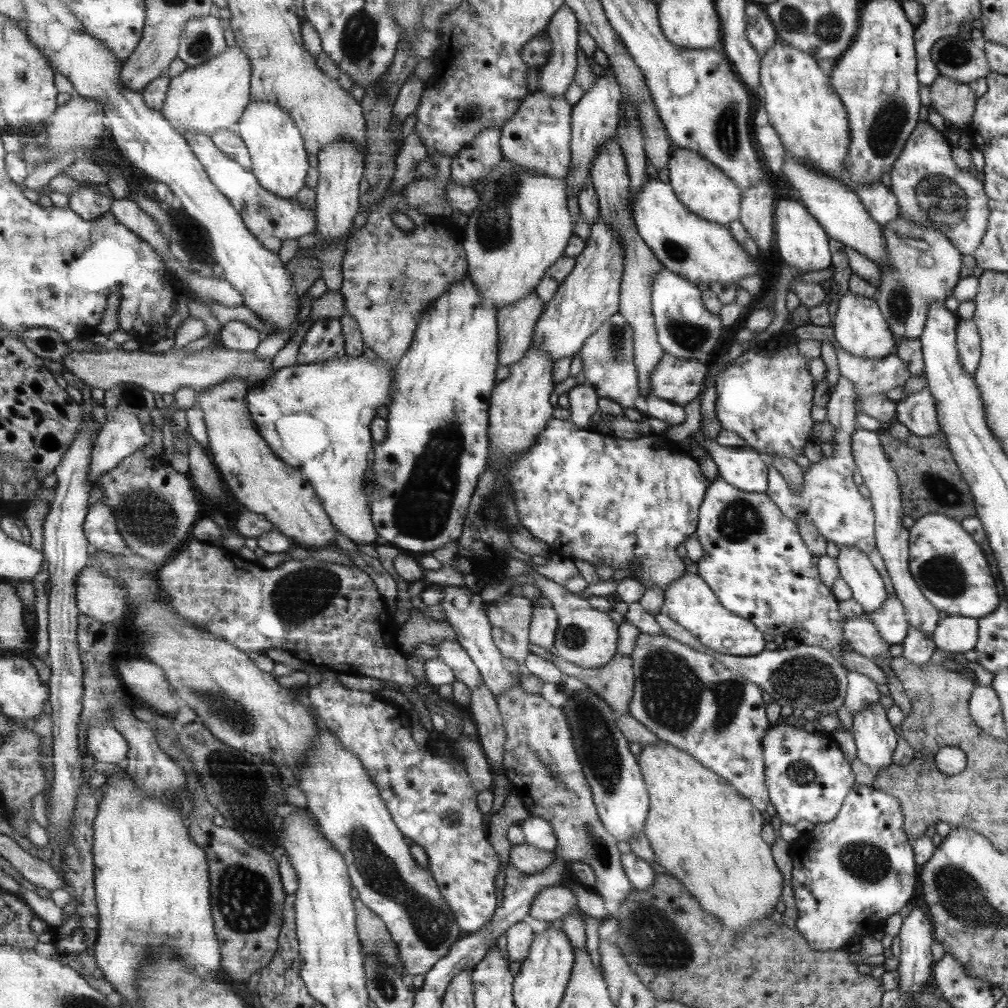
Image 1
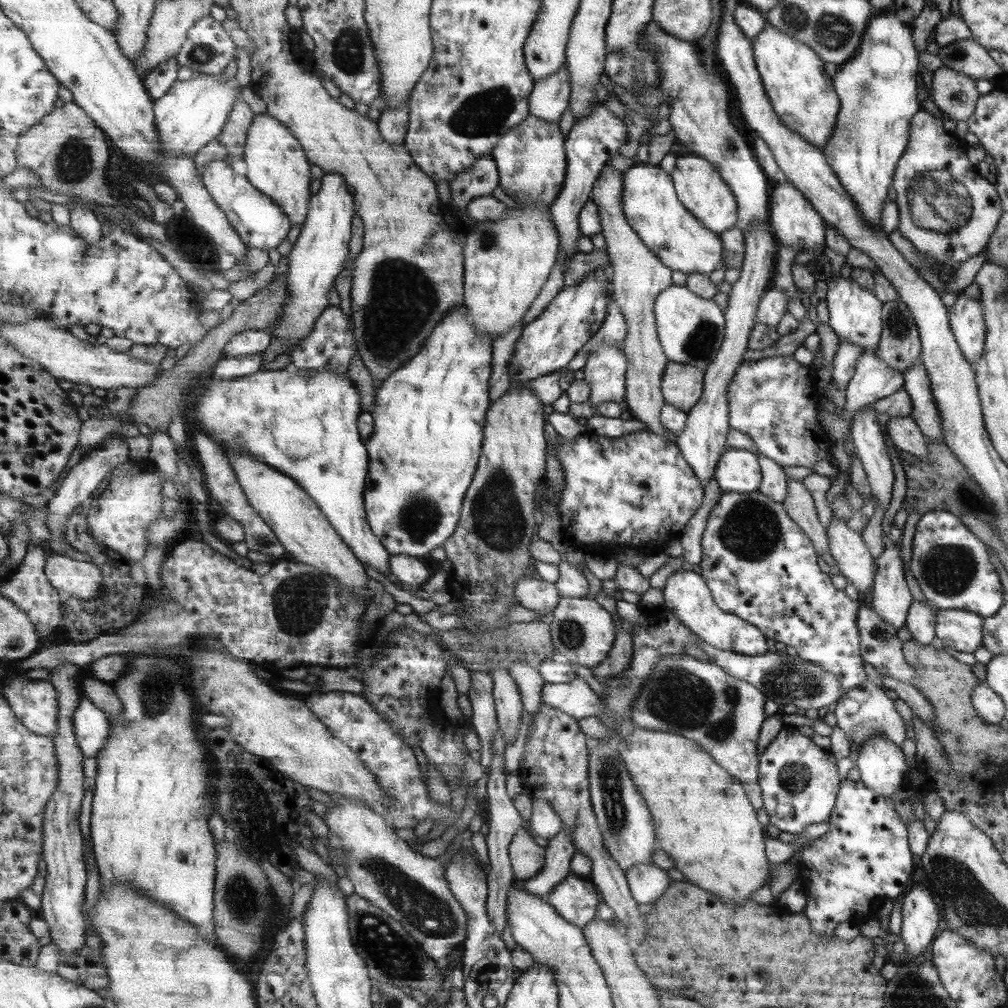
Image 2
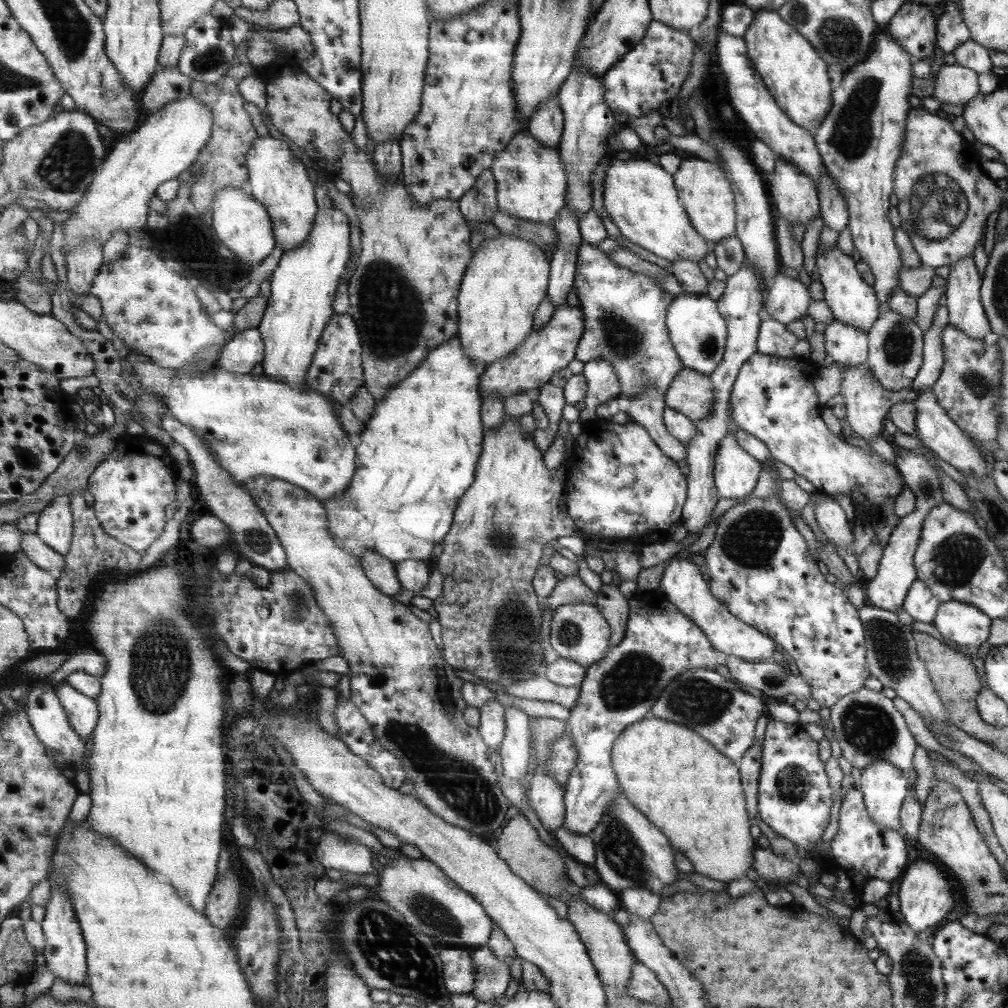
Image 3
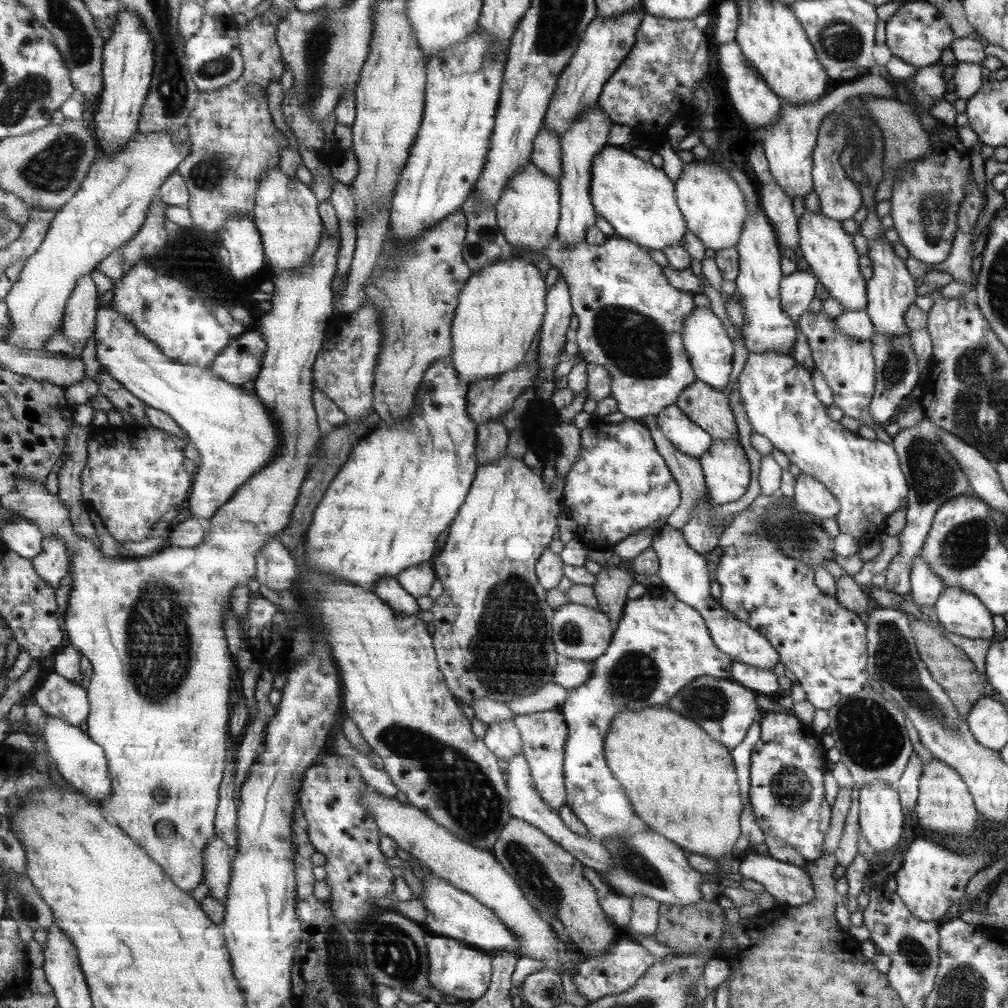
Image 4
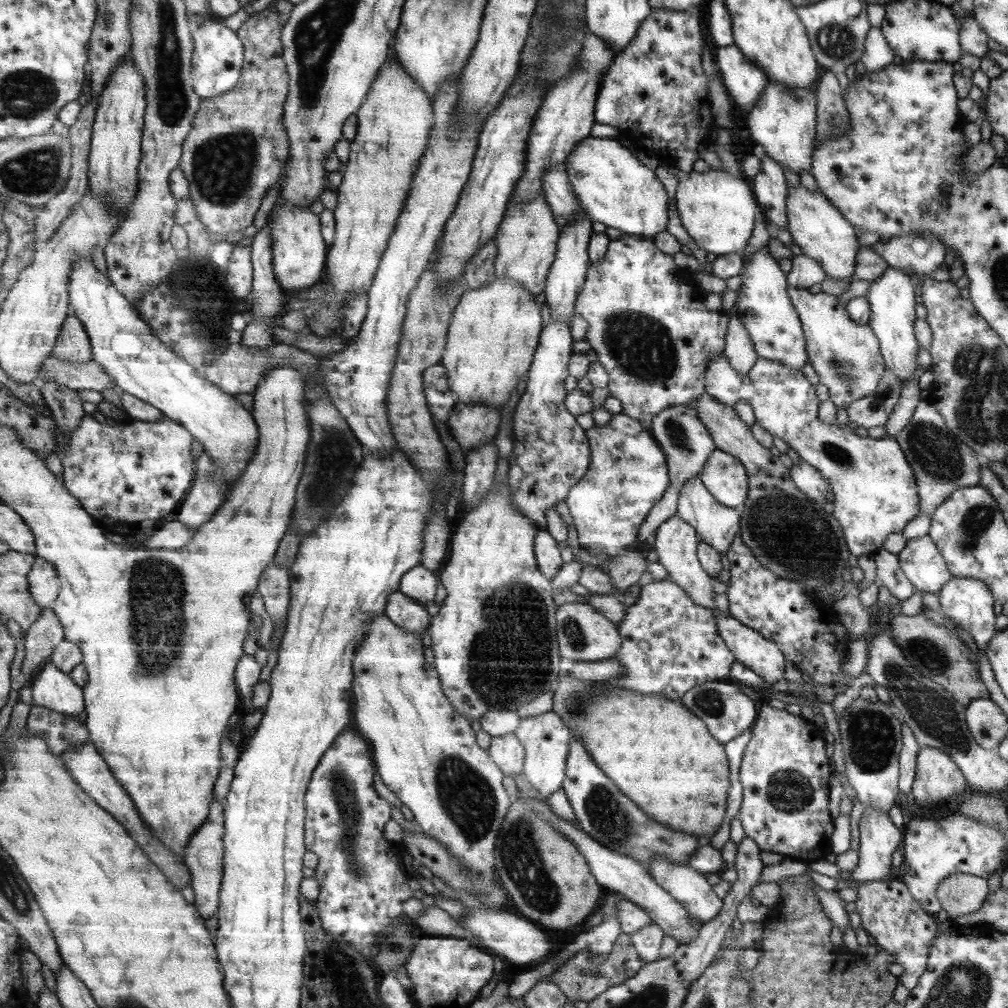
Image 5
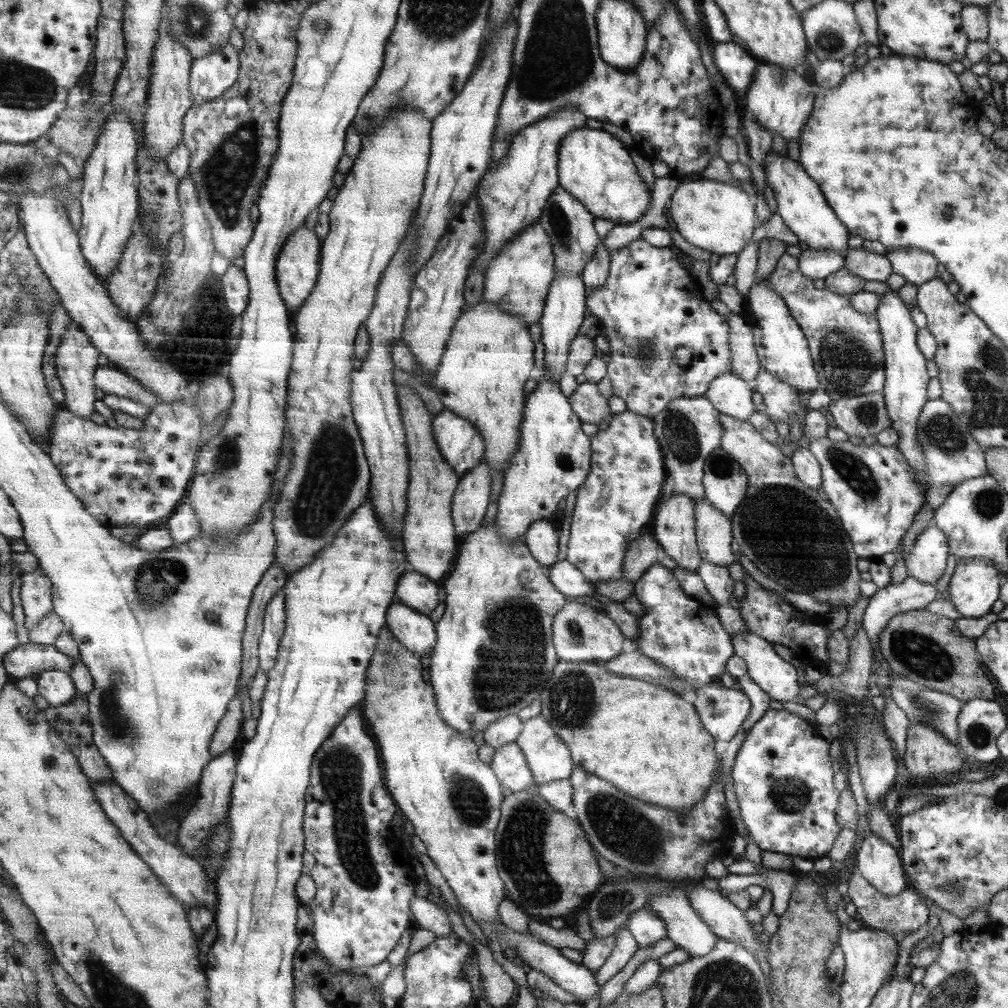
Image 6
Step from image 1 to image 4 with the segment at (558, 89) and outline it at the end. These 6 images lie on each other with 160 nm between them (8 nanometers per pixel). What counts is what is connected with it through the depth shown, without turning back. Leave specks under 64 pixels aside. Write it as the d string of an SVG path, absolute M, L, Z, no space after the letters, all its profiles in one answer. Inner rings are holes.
M542 126L532 144L532 163L551 180L562 175L561 148L558 136Z

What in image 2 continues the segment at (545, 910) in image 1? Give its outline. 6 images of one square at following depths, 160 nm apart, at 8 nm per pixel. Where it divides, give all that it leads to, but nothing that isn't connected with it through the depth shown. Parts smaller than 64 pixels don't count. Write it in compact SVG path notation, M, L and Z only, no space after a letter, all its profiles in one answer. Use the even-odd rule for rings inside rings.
M570 870L544 898L558 915L581 929L594 918L600 897L590 878L578 877Z

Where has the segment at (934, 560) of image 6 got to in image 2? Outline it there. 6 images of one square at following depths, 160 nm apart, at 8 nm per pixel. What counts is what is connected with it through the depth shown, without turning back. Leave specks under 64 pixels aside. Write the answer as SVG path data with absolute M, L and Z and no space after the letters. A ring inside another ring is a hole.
M912 602L908 608L905 626L911 634L911 639L916 640L922 645L929 644L934 636L934 620L936 608L923 602Z

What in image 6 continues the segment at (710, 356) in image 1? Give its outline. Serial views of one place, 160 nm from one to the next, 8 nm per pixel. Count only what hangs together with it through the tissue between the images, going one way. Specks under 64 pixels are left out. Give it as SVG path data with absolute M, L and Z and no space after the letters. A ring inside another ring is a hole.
M728 371L713 379L703 395L720 414L743 422L747 421L758 408L751 401L752 391L749 382Z

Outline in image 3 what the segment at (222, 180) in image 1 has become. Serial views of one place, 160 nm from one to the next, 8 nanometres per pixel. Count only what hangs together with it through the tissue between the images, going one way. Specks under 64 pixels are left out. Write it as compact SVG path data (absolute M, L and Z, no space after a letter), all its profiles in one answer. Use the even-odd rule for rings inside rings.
M232 186L222 188L216 194L210 216L216 235L222 244L235 254L241 266L259 265L278 247L271 217L252 193L246 194L242 189Z

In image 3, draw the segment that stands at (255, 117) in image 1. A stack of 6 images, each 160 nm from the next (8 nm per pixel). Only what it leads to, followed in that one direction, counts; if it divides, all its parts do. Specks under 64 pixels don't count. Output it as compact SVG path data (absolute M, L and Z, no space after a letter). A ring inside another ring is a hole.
M270 135L260 136L251 148L247 162L250 168L248 182L252 188L251 193L255 200L267 209L282 254L301 248L312 234L317 215L320 214L320 206L316 199L317 185L311 182L307 166L293 154L293 150L290 150L284 141Z

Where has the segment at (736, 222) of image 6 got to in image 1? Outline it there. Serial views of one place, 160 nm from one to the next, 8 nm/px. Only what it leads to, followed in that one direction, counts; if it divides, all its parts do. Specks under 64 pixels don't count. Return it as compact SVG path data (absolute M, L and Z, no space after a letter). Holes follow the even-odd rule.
M675 150L668 158L666 169L668 183L674 188L680 203L703 220L726 226L740 216L741 190L725 176L712 161L705 160L700 153L691 150Z

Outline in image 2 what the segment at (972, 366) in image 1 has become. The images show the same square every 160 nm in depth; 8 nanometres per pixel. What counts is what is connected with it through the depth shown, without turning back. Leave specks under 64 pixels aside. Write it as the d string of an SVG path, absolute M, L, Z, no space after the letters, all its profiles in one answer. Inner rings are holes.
M959 291L954 303L947 309L956 343L970 364L973 364L980 359L984 347L985 325L982 304L979 299L967 297L963 291Z

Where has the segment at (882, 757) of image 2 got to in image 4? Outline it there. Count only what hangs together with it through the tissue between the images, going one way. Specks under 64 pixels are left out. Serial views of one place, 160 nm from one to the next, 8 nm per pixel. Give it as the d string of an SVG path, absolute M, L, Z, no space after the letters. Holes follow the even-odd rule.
M874 780L858 790L858 834L875 852L885 852L898 843L903 826L900 797L886 782Z

